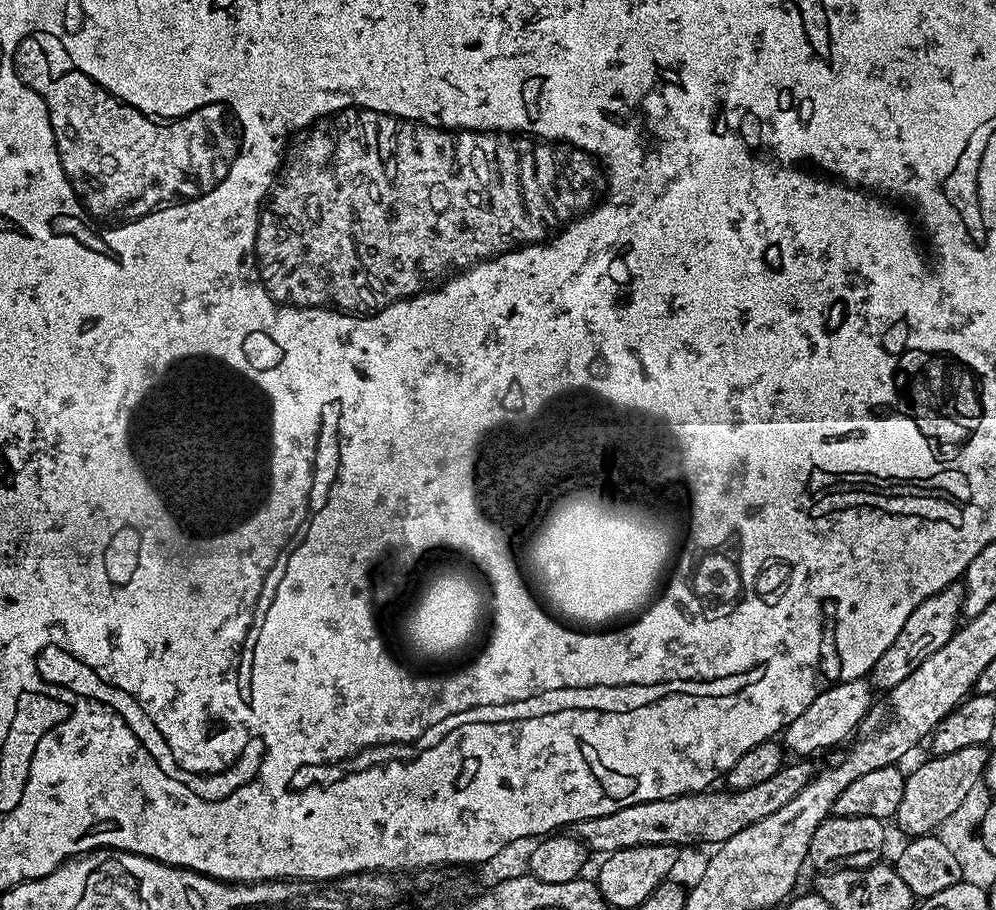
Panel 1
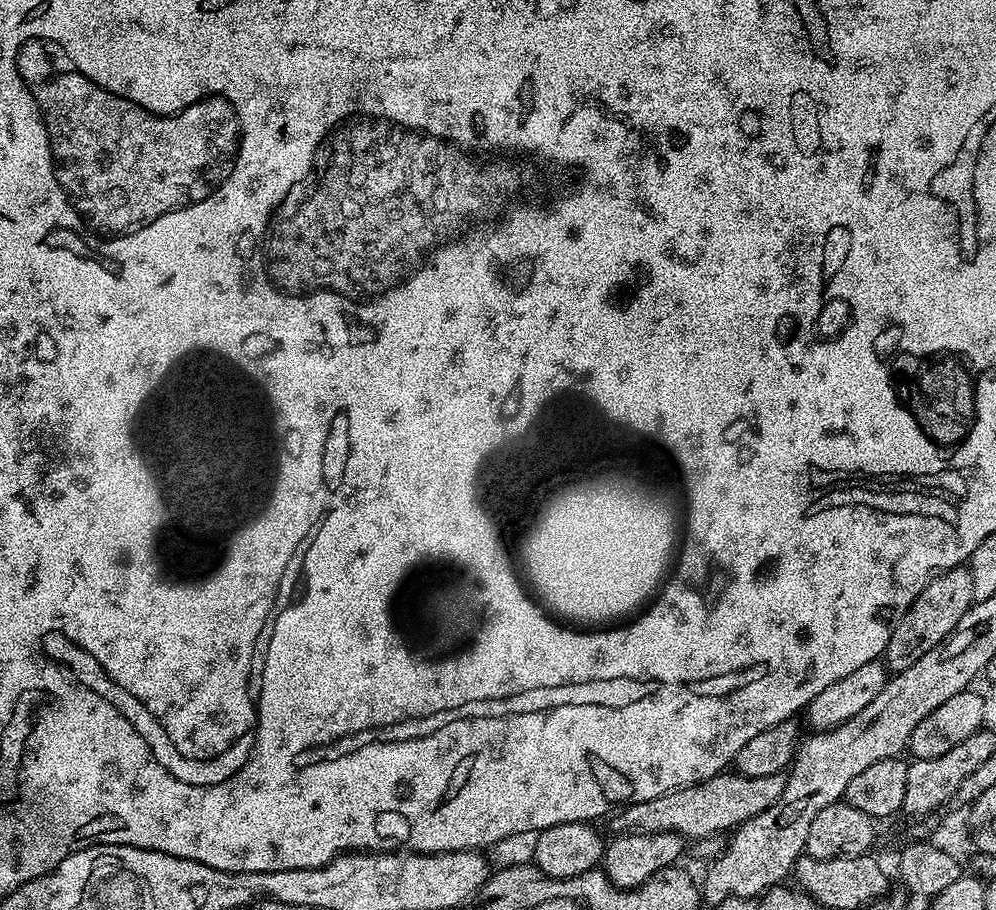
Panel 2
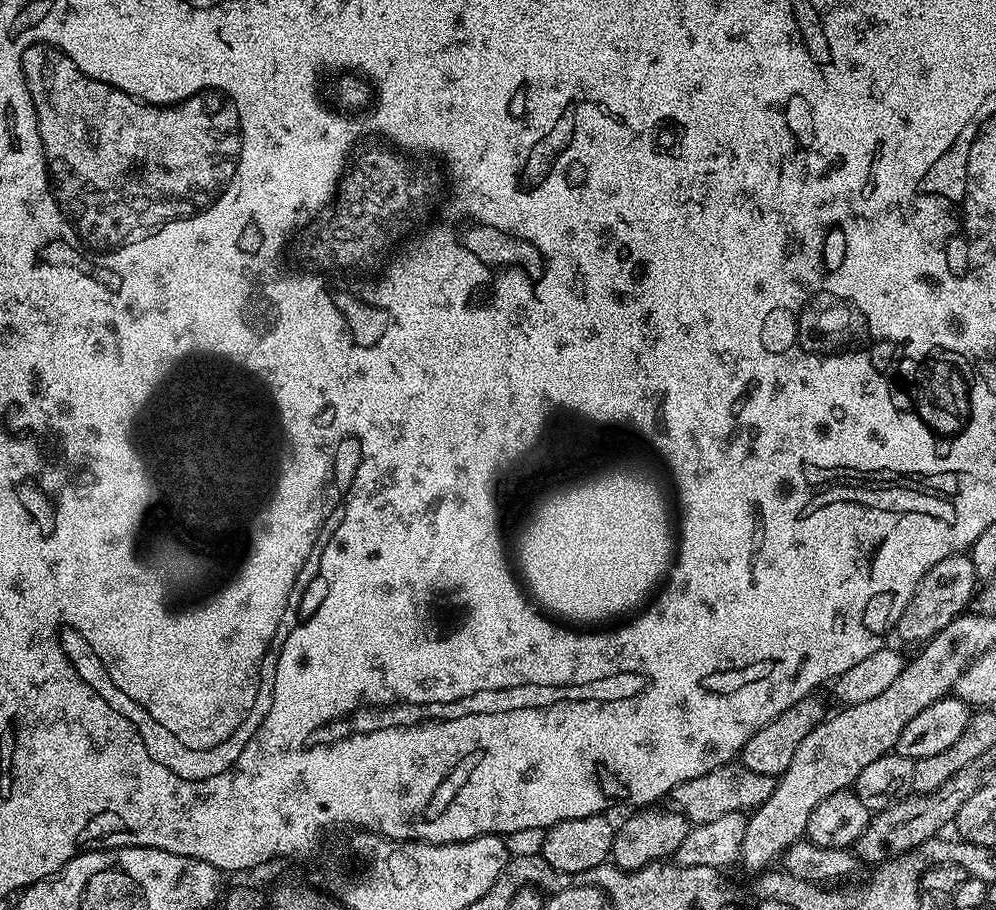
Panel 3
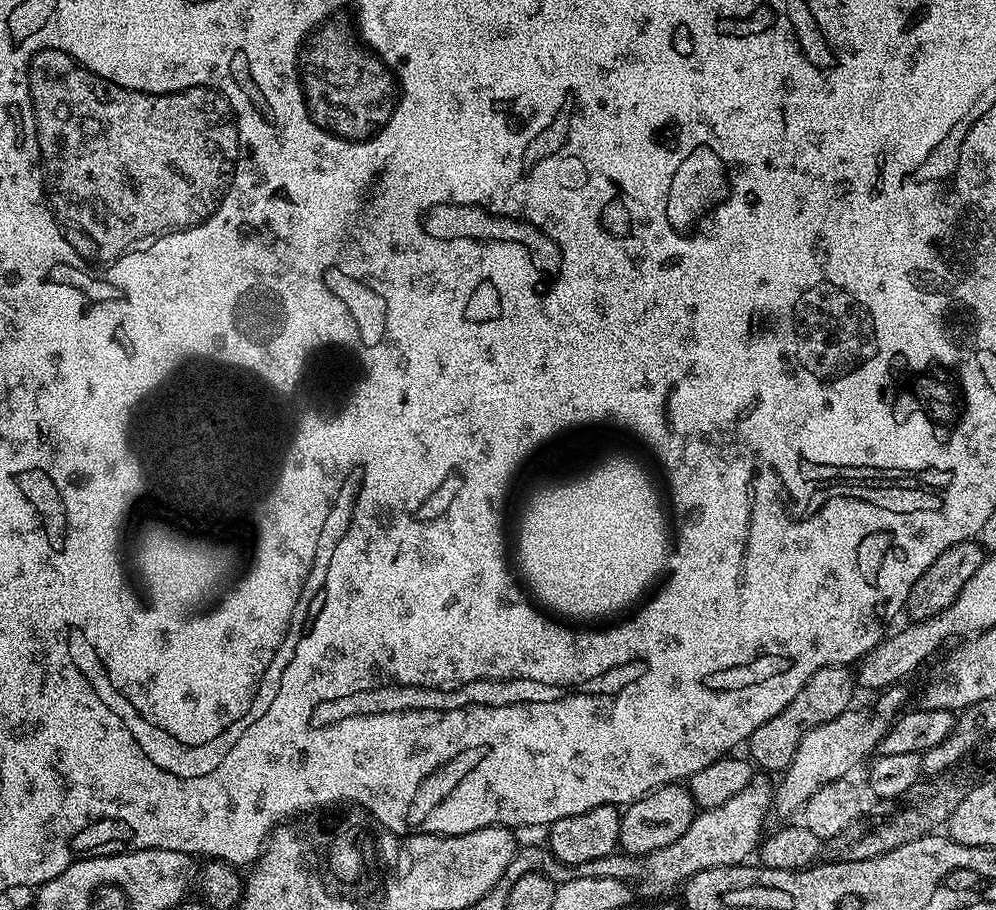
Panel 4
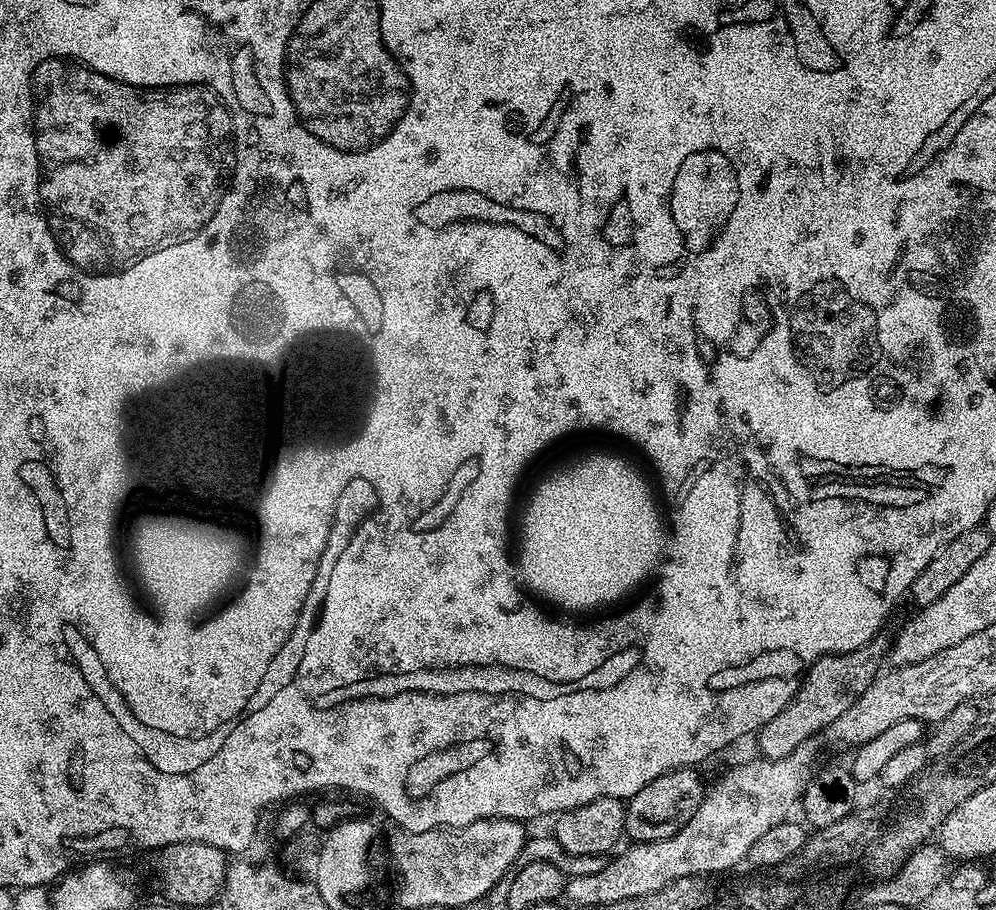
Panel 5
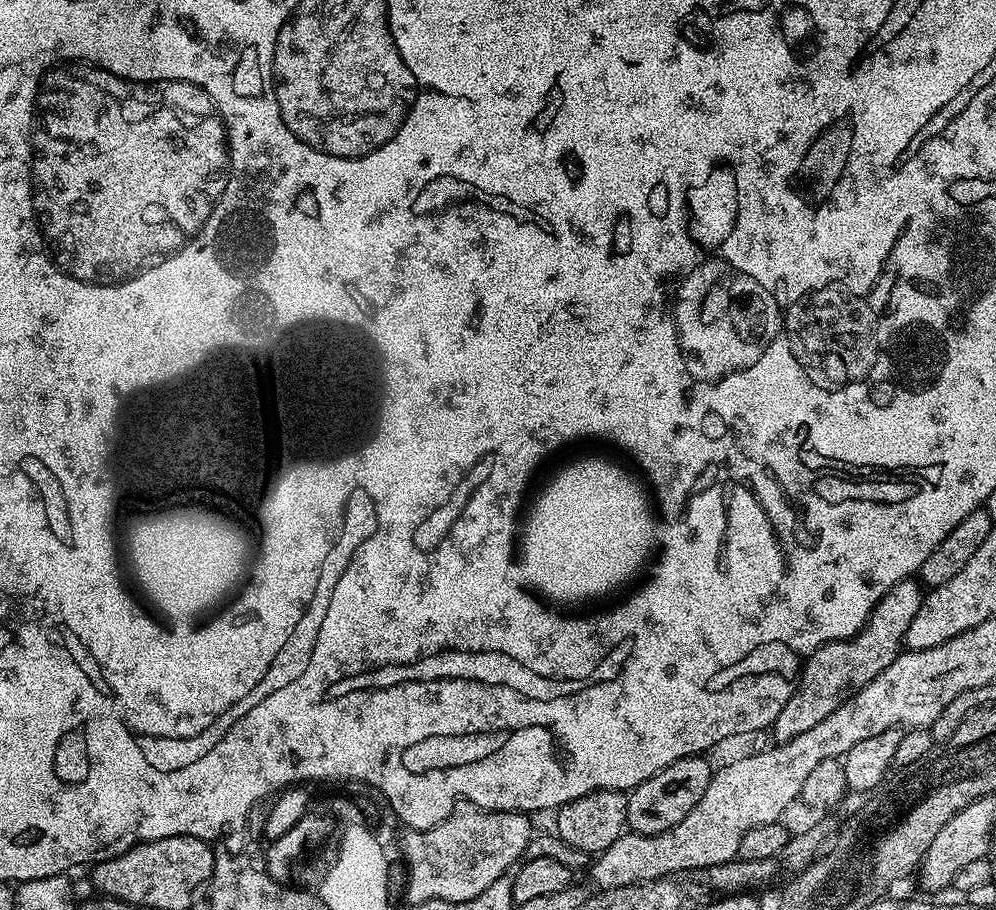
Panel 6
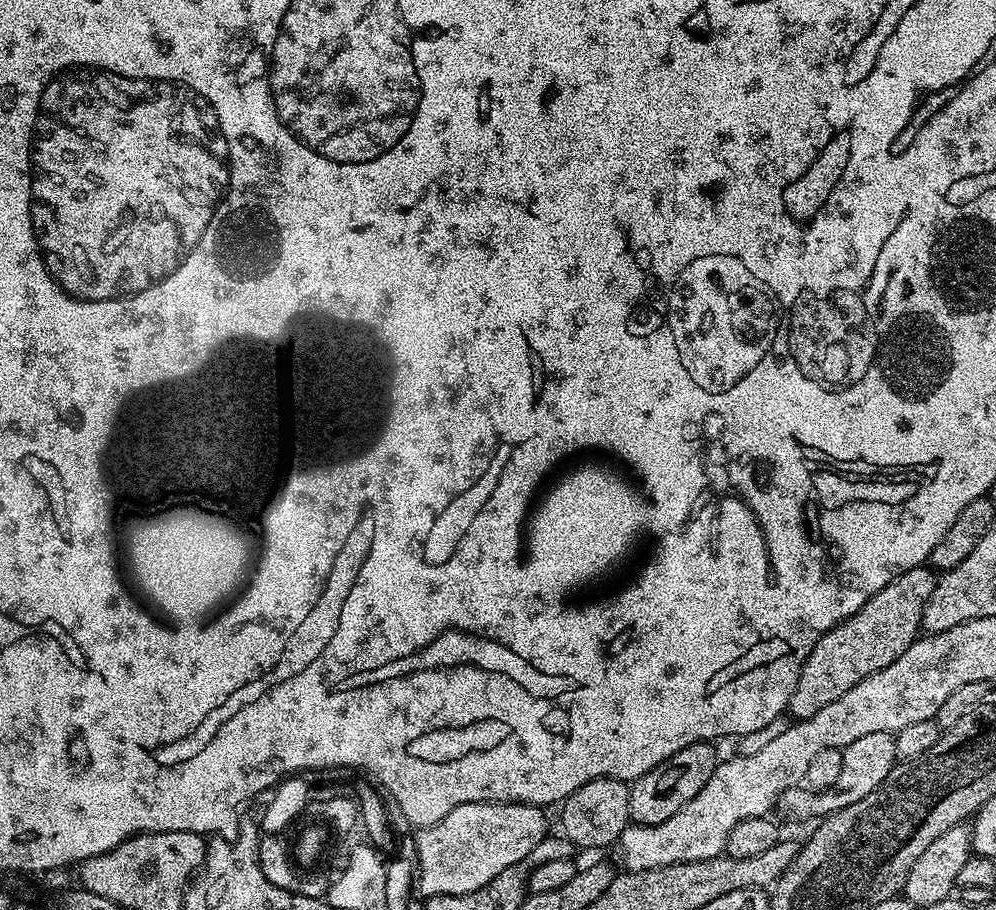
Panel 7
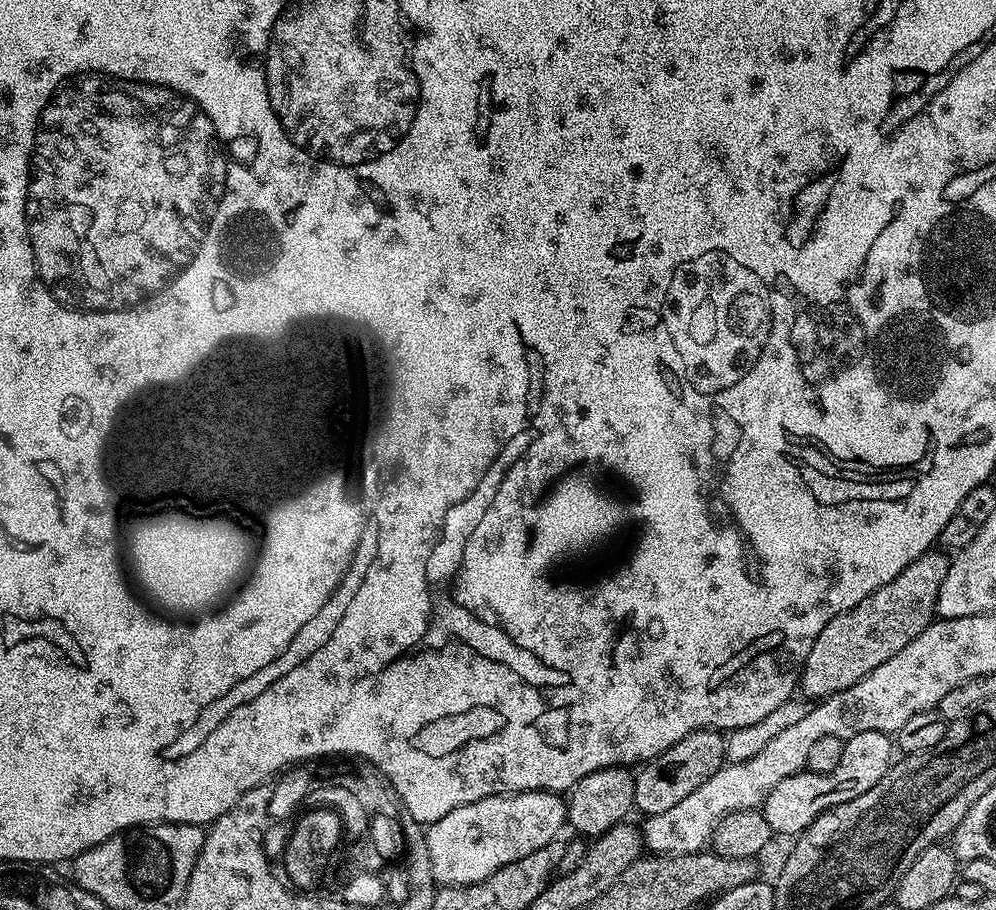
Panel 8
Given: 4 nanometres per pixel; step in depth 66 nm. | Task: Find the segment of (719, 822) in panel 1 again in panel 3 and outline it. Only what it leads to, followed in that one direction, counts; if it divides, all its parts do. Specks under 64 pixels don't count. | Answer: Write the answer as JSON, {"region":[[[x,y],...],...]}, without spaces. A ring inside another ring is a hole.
{"region":[[[739,762],[723,764],[710,770],[710,774],[702,774],[702,778],[690,778],[690,782],[679,784],[670,794],[670,804],[689,825],[705,824],[714,822],[714,818],[722,818],[722,814],[751,813],[774,794],[776,781],[777,777],[754,774],[754,770]]]}

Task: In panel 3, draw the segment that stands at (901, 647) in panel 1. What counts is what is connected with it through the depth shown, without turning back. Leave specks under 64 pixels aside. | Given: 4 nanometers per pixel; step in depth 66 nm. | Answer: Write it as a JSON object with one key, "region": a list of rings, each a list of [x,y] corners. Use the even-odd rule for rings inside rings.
{"region":[[[955,552],[950,558],[942,558],[942,562],[930,566],[930,570],[922,574],[922,582],[918,582],[910,602],[906,602],[906,606],[897,615],[900,616],[896,620],[899,638],[908,644],[916,644],[915,646],[927,643],[946,626],[950,626],[950,622],[954,622],[954,618],[967,609],[964,607],[971,600],[973,603],[977,588],[978,577],[971,555]]]}

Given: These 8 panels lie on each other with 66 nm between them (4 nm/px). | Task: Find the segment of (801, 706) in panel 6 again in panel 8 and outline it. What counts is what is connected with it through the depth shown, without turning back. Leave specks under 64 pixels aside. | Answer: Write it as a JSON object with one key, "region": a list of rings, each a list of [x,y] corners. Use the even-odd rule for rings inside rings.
{"region":[[[930,550],[922,554],[922,558],[910,562],[898,578],[862,598],[858,606],[826,622],[822,634],[814,638],[814,646],[800,672],[799,691],[804,691],[809,701],[825,700],[854,686],[854,682],[870,674],[870,670],[878,670],[878,666],[894,658],[902,646],[910,646],[934,619],[938,590],[942,590],[949,563],[943,551]]]}

